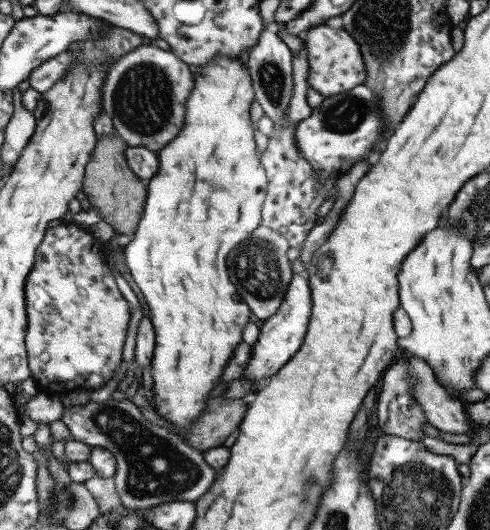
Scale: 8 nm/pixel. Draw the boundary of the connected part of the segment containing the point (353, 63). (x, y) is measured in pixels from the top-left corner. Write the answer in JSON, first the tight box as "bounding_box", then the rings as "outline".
{"bounding_box":[307,24,368,97],"outline":[[[326,24],[319,25],[308,32],[307,50],[311,61],[309,84],[325,97],[332,97],[349,92],[365,84],[368,79],[367,60],[363,47],[351,32],[345,28],[331,28]]]}

